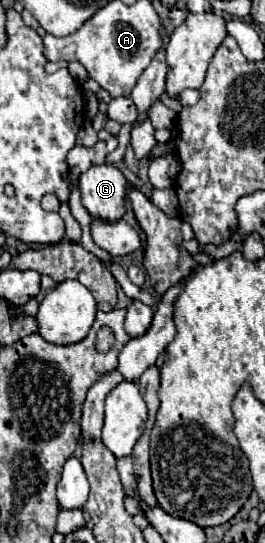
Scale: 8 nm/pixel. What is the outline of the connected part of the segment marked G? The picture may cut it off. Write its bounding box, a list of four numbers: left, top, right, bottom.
[80,165,126,221]

